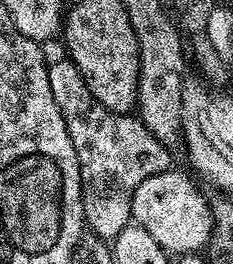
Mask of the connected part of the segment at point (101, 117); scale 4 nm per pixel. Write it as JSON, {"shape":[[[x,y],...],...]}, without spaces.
{"shape":[[[52,60],[47,66],[47,74],[53,99],[65,119],[69,139],[73,139],[73,151],[77,151],[83,192],[83,219],[86,228],[94,236],[111,243],[117,235],[121,235],[121,231],[125,231],[127,225],[132,224],[131,208],[137,187],[141,187],[149,175],[172,168],[171,153],[167,150],[170,148],[158,141],[138,116],[101,107],[101,103],[89,95],[89,87],[85,87],[81,71],[77,71],[71,60],[62,60]]]}

